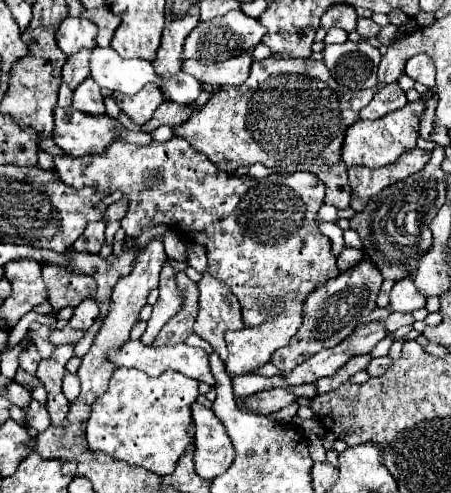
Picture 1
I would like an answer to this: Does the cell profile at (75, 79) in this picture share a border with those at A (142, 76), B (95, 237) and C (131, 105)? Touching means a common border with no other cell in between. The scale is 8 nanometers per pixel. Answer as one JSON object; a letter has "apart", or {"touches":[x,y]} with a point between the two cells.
{"A":{"touches":[89,62]},"B":"apart","C":"apart"}

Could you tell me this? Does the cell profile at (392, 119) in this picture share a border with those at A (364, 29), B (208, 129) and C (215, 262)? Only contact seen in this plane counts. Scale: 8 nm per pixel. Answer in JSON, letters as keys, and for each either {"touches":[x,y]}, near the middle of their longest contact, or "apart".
{"A":"apart","B":{"touches":[343,141]},"C":"apart"}

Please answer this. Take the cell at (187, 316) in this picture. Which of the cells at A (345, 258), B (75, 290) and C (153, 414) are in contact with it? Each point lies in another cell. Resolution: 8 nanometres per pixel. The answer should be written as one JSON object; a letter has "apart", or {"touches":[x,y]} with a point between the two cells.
{"A":"apart","B":"apart","C":"apart"}

